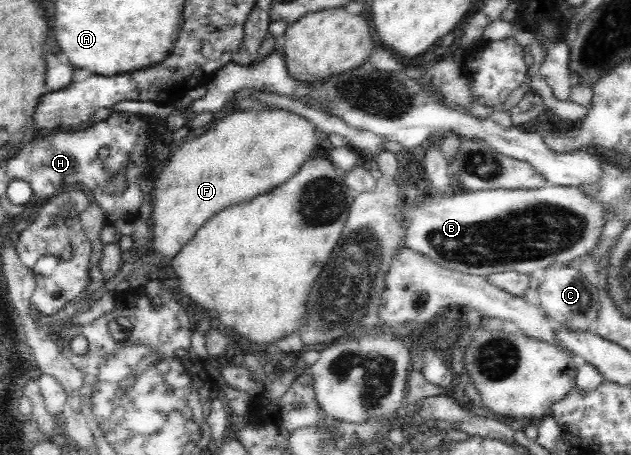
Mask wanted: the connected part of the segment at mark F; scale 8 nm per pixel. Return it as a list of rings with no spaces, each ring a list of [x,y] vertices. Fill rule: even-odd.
[[[261,106],[257,110],[250,107],[221,114],[221,119],[212,122],[203,132],[190,135],[177,145],[158,181],[152,185],[156,204],[149,216],[153,236],[148,249],[174,257],[209,217],[233,203],[262,195],[293,176],[306,159],[314,155],[317,138],[318,132],[310,120],[276,106]]]

